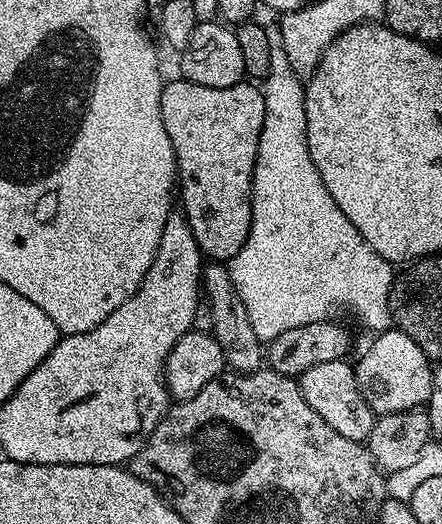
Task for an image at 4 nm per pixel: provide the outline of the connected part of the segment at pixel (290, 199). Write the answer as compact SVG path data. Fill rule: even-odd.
M269 27L268 37L272 49L270 70L262 80L264 121L252 171L252 221L242 250L238 250L238 254L226 264L234 290L238 298L242 298L246 318L250 318L254 334L258 334L262 342L271 342L278 338L278 334L286 334L286 330L335 317L336 308L357 316L366 327L373 328L373 333L387 332L393 327L388 309L394 279L393 265L383 260L366 243L362 234L358 234L354 222L342 214L330 190L326 190L326 182L322 182L322 174L318 174L318 166L314 166L314 158L310 158L306 134L305 81L286 58L279 27Z

